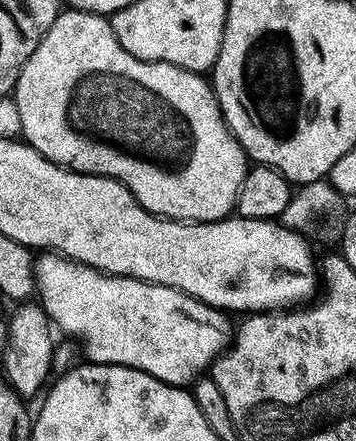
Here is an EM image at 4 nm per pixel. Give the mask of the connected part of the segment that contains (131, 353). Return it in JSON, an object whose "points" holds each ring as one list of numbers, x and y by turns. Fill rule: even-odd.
{"points":[[45,252,35,262,35,290,39,304,58,331,78,338,85,345,89,362,104,362,107,366,134,366,172,386,188,387,212,367,215,359,229,349,235,333,230,315,200,302,170,286,145,282,141,278,124,278,118,274,104,274,74,262,62,254]]}

